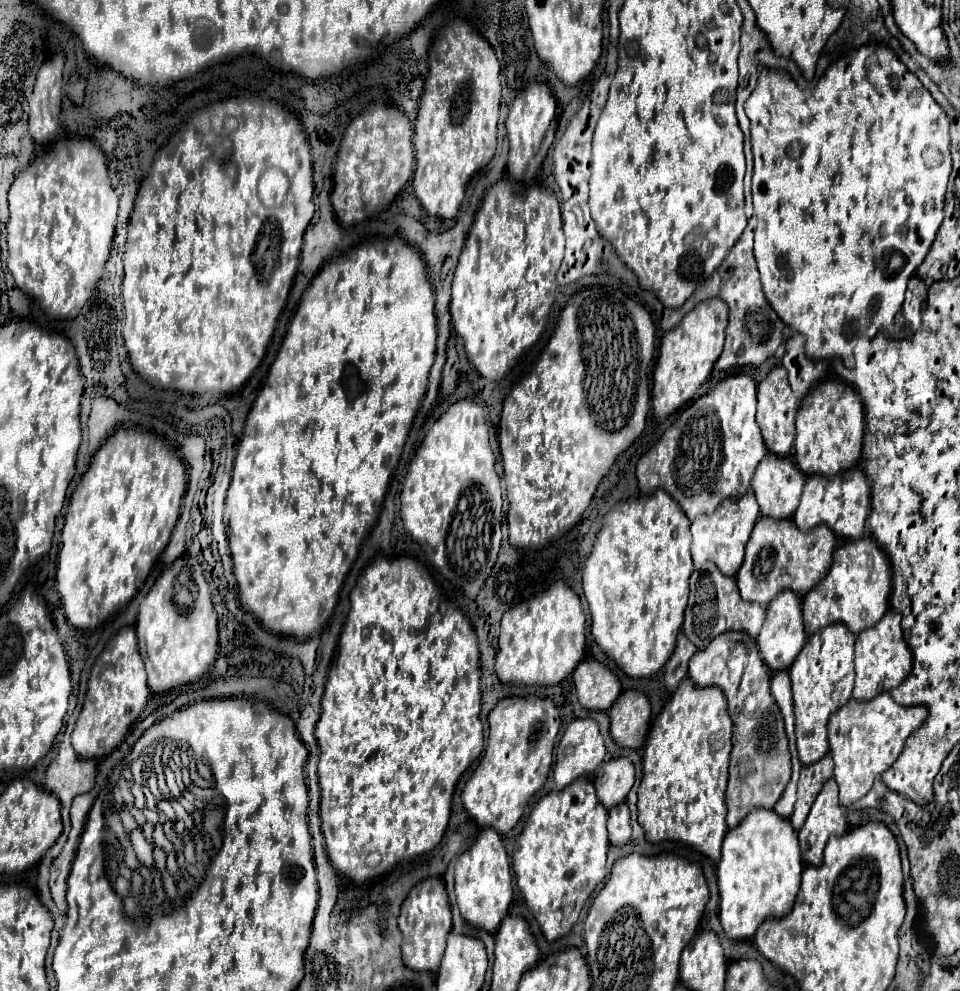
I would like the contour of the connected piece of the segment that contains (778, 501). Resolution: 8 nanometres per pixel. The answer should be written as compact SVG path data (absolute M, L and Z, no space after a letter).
M767 454L751 480L751 488L761 506L761 516L775 520L791 518L799 506L803 484L805 476L795 468L791 456Z

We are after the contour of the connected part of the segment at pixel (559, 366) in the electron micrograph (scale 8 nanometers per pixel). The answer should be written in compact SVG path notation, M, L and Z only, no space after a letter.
M601 284L579 290L577 294L571 296L571 300L561 310L557 326L555 326L549 342L545 344L543 352L539 354L537 362L533 364L529 374L525 374L519 380L521 392L505 396L501 418L499 418L499 448L501 448L503 470L505 470L505 488L507 488L507 498L509 498L507 526L509 526L509 542L515 548L541 548L549 540L553 540L553 538L565 534L567 530L571 530L581 520L581 516L583 516L585 508L589 506L599 482L609 474L615 460L643 432L647 412L649 412L649 368L651 368L653 350L655 350L653 340L655 340L655 326L653 326L653 320L651 320L649 312L639 302L635 302L633 298L629 298L629 296L625 296L621 292L615 292L611 288L605 288Z

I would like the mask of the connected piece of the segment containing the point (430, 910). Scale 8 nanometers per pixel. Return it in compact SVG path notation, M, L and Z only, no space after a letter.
M425 878L409 892L401 906L399 928L403 934L401 952L405 966L417 972L437 972L445 950L445 938L451 930L451 908L441 878Z

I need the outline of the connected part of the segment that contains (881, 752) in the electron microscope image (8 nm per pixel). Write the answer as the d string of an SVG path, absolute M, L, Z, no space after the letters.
M883 692L869 702L851 700L831 716L827 724L829 750L835 762L835 780L843 806L851 806L869 792L875 778L891 768L895 756L903 750L903 740L907 740L923 720L927 720L927 708L903 708L901 704L895 704L889 692Z

